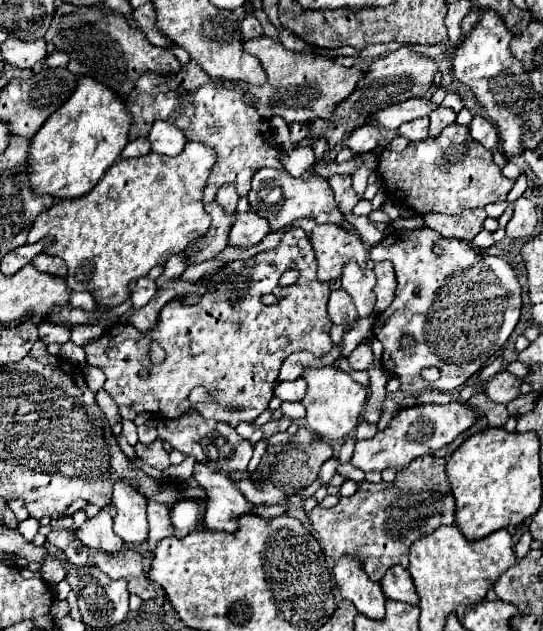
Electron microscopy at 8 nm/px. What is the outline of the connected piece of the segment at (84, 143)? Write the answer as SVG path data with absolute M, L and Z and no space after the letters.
M80 78L80 86L76 86L72 98L68 98L32 138L28 158L32 190L52 194L54 198L78 198L88 194L128 144L130 120L132 114L126 110L122 98L116 98L112 90L94 78Z

